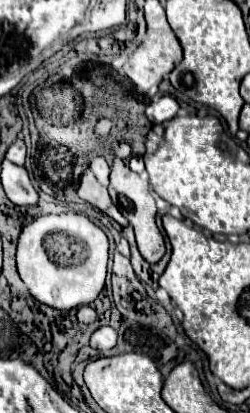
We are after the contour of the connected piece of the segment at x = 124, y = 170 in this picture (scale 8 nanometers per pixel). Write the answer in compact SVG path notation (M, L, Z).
M115 158L113 160L113 166L111 166L111 184L109 184L109 194L111 194L111 200L117 204L119 212L129 220L129 224L135 228L135 238L137 238L137 248L141 252L141 256L155 264L163 258L165 254L165 242L163 242L163 236L159 234L157 230L157 224L155 224L155 200L149 192L149 182L141 180L137 172L133 172L129 166L125 166L123 160Z

